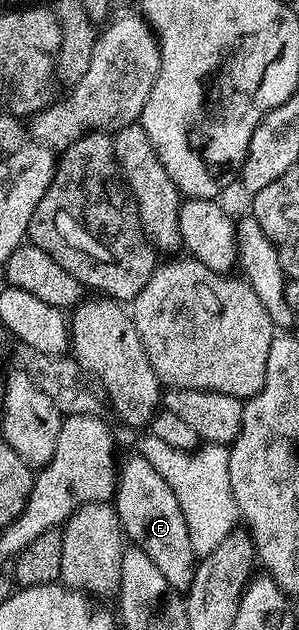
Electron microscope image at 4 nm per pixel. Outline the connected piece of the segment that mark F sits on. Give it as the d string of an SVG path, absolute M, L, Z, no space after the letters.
M131 454L126 461L121 461L118 489L114 492L112 503L118 511L125 539L142 548L148 558L154 560L171 589L189 588L196 567L195 541L188 534L184 510L180 510L180 502L176 502L172 486L156 474L156 469L143 456Z

